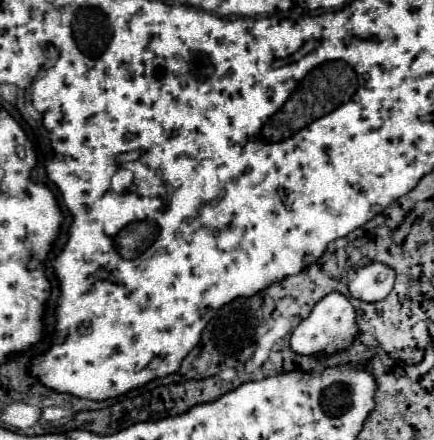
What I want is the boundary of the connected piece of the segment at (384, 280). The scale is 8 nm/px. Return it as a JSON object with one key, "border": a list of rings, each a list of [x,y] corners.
{"border":[[[380,262],[352,268],[348,274],[348,290],[352,298],[362,302],[382,302],[394,284],[394,270]]]}

